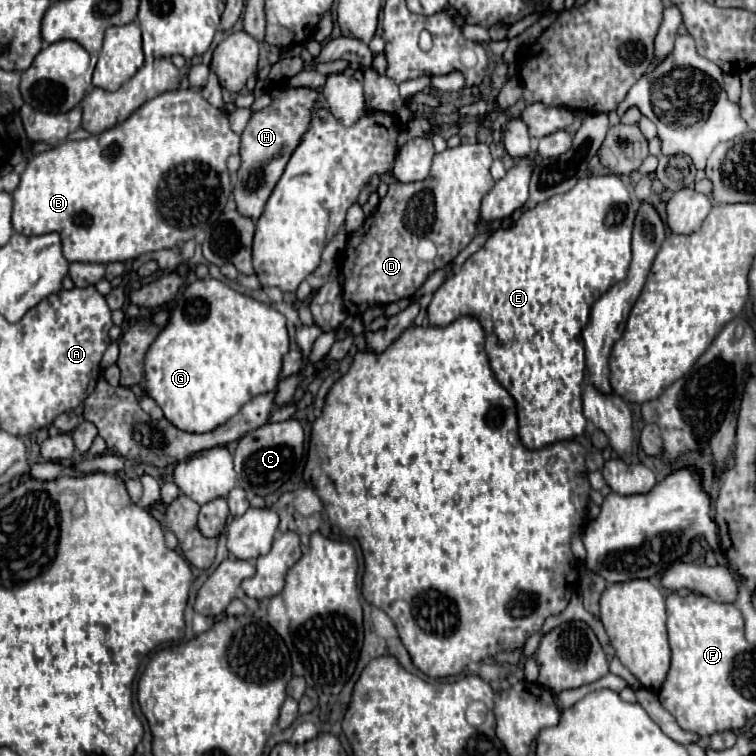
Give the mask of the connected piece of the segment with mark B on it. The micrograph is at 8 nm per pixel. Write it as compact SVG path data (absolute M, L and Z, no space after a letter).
M180 88L180 90L170 90L164 92L148 102L144 102L128 120L124 120L122 124L104 130L102 134L94 134L90 138L84 140L66 140L62 144L58 144L52 150L40 152L36 156L32 156L28 160L26 170L20 176L20 184L18 188L12 192L14 198L14 210L12 210L12 226L18 234L24 236L40 236L40 234L48 234L48 232L56 232L62 238L62 252L64 258L68 262L98 262L98 264L108 264L108 262L126 262L126 260L134 260L144 252L156 252L156 250L164 250L164 248L174 248L176 244L184 244L190 238L194 238L202 228L214 224L230 194L232 194L232 186L230 186L230 176L226 170L226 158L230 154L236 154L240 148L240 136L234 134L228 126L228 114L224 110L218 110L214 106L210 106L202 94L198 90L192 88Z

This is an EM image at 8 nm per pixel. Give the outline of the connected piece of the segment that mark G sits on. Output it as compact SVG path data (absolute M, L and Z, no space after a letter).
M196 280L176 296L166 328L148 348L142 388L176 428L184 432L210 432L232 418L232 414L236 414L258 392L276 388L282 356L288 352L288 344L286 318L276 308L240 294L220 280Z

